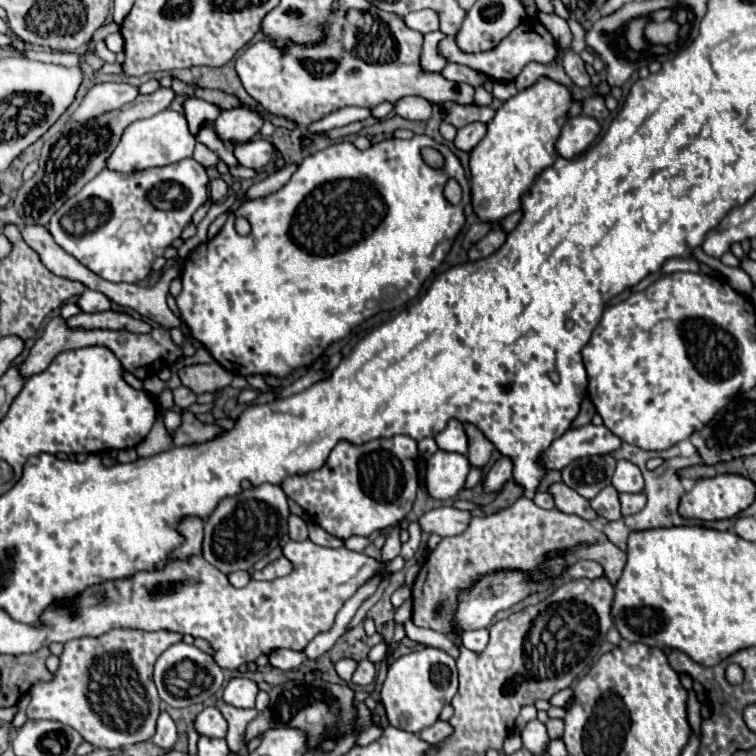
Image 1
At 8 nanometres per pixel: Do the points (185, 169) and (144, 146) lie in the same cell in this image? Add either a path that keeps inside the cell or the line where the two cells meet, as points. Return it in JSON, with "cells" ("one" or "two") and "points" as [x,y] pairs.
{"cells":"two","points":[[107,167],[116,172],[130,173],[145,170],[146,168],[175,164],[180,162],[180,160],[192,157]]}

